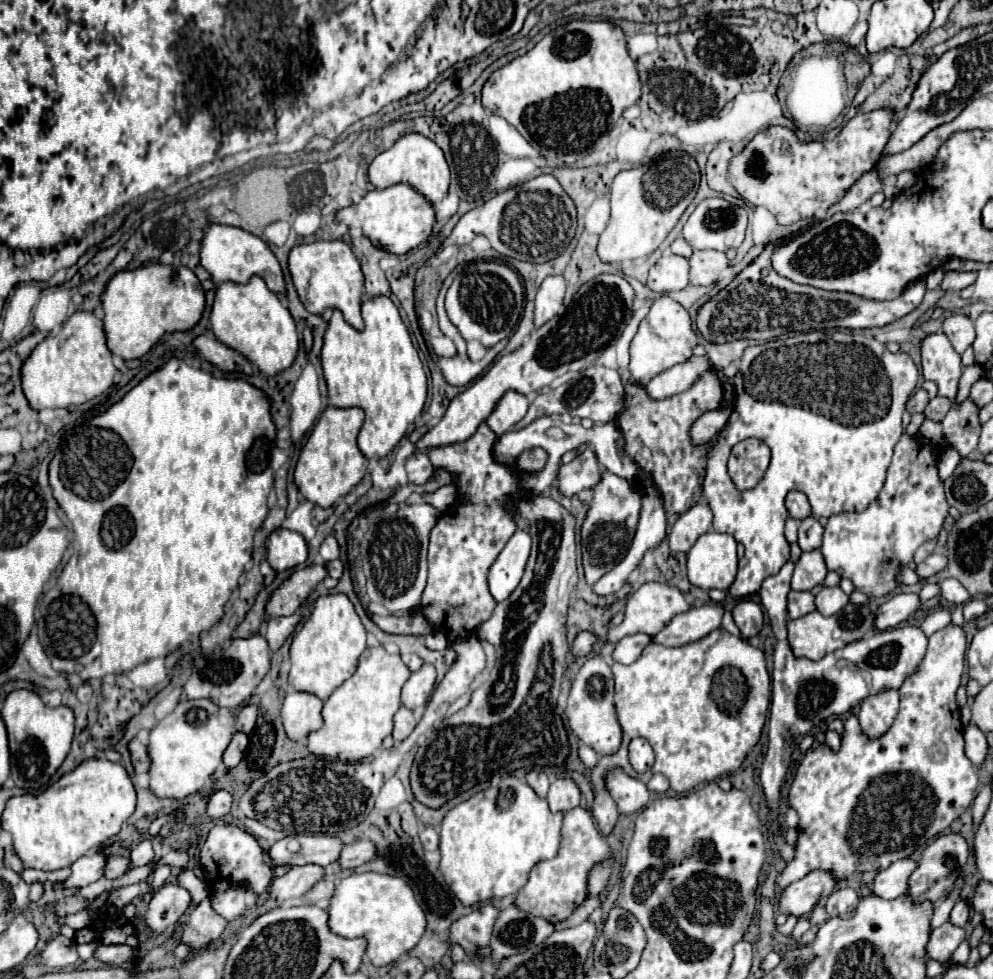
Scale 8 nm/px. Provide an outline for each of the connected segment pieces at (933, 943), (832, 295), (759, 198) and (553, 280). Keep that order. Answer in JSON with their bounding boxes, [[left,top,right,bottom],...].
[[928,920,966,962],[696,244,926,344],[730,108,896,224],[534,276,566,328]]

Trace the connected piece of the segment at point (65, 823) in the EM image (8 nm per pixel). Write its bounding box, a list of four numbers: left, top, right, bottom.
[2,758,136,872]

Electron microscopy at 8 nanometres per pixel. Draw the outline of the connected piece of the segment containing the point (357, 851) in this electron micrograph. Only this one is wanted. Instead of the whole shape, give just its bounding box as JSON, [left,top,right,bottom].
[338,840,376,870]

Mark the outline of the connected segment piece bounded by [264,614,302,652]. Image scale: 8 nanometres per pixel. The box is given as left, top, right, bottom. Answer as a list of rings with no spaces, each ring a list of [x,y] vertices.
[[[292,614],[292,616],[282,616],[282,618],[268,618],[266,626],[266,640],[272,652],[276,652],[284,640],[294,632],[296,624],[302,620],[302,614]]]

